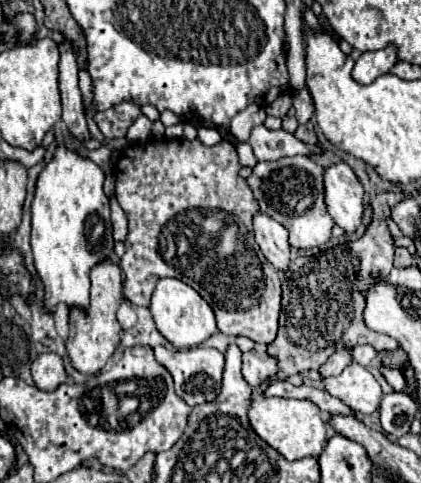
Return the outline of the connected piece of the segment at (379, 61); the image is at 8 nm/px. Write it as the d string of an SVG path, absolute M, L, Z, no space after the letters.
M388 44L382 50L374 52L364 52L352 70L352 78L360 84L370 84L378 76L388 74L390 68L398 62L398 48L394 44Z

